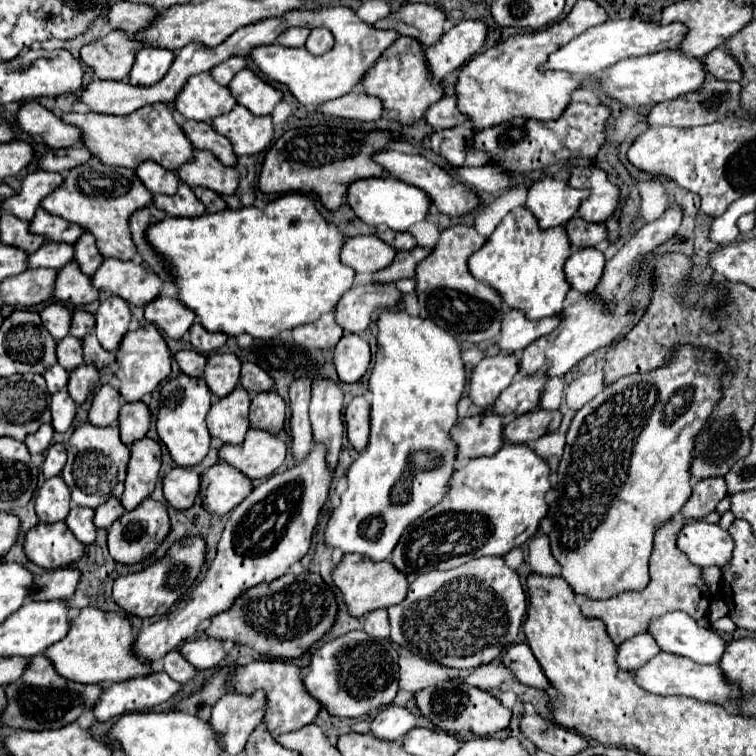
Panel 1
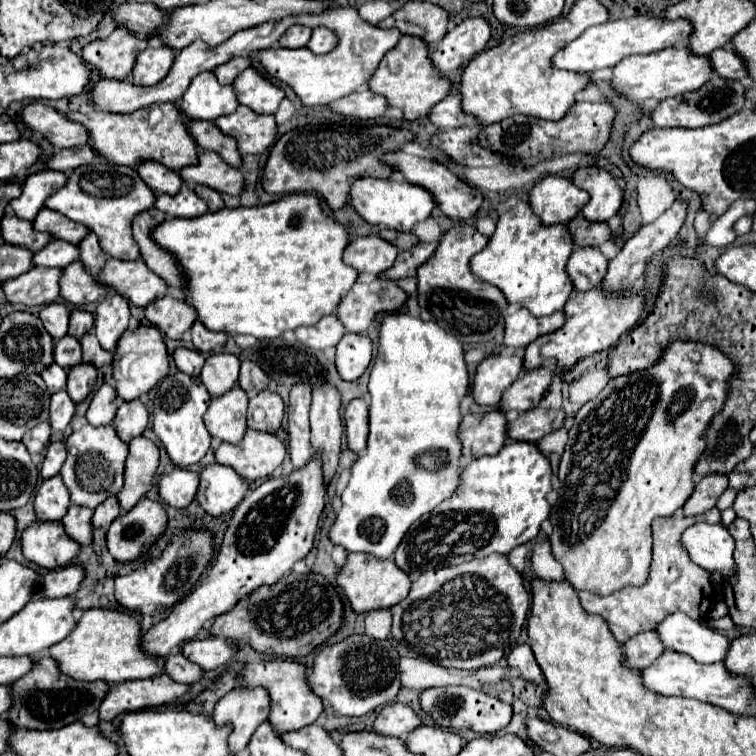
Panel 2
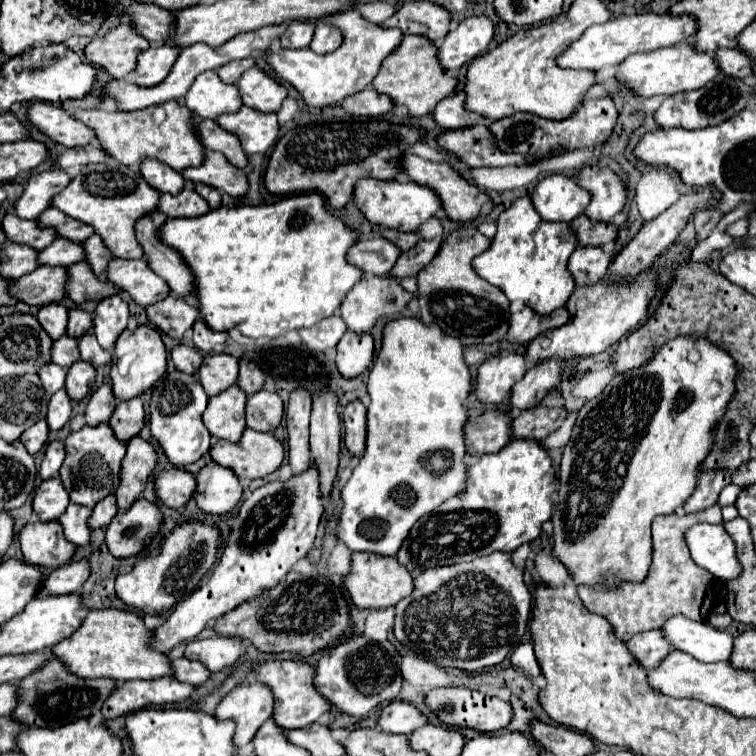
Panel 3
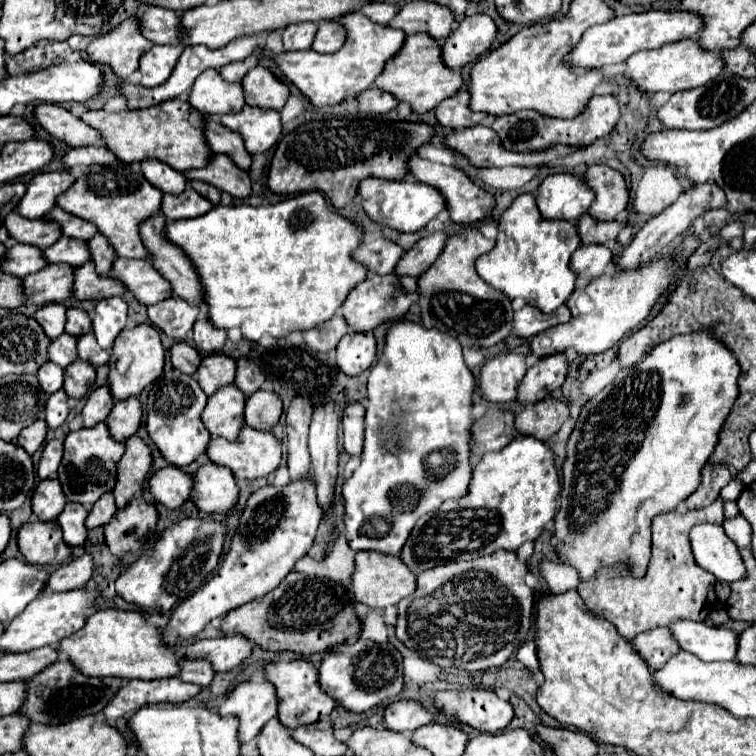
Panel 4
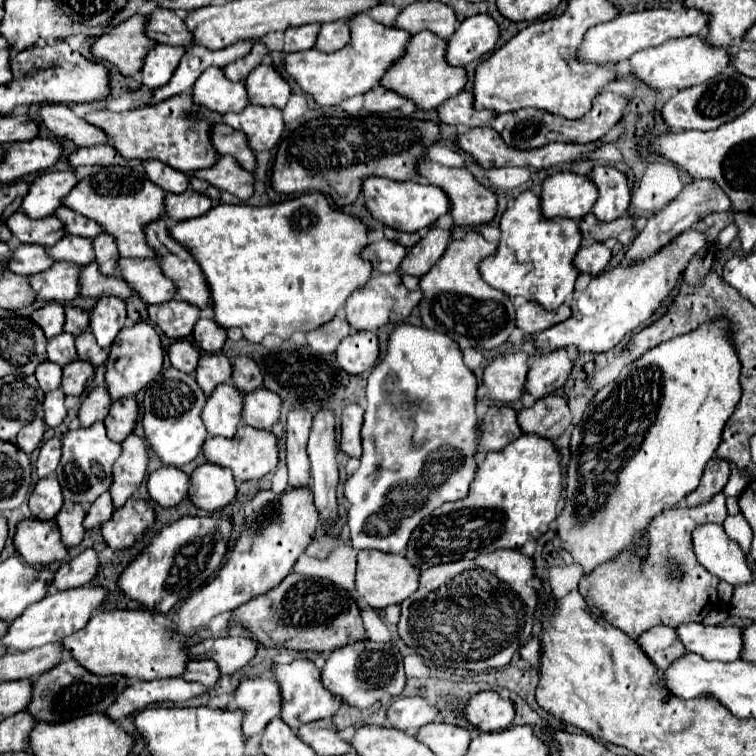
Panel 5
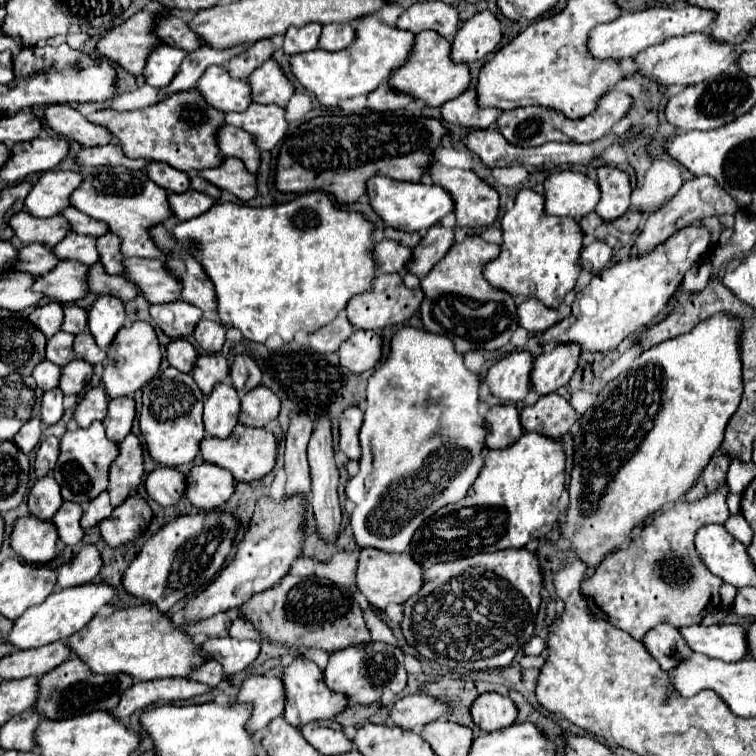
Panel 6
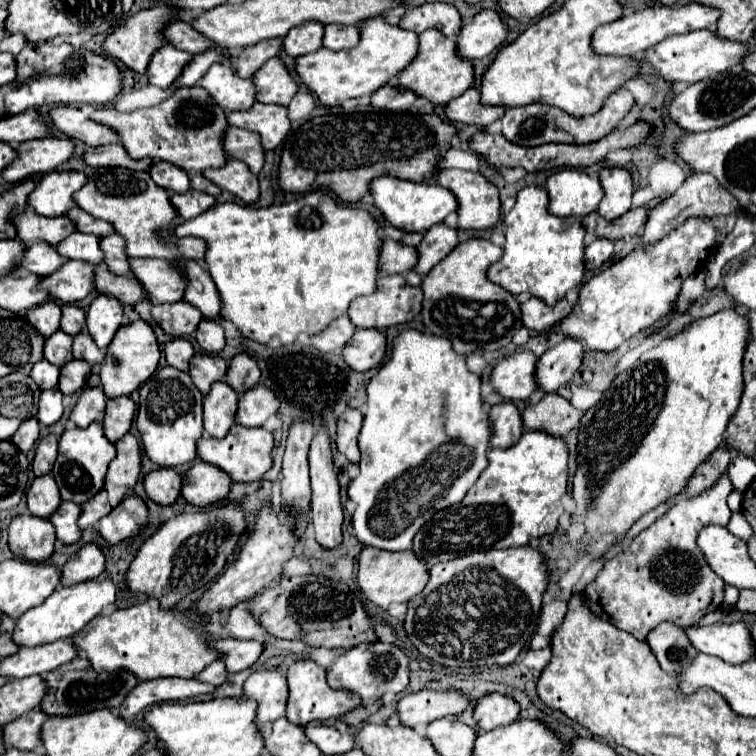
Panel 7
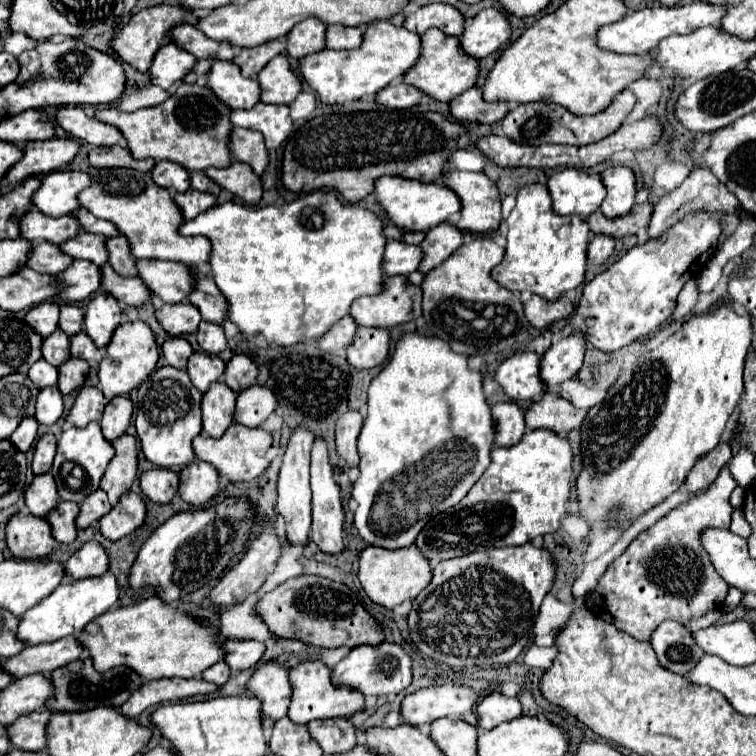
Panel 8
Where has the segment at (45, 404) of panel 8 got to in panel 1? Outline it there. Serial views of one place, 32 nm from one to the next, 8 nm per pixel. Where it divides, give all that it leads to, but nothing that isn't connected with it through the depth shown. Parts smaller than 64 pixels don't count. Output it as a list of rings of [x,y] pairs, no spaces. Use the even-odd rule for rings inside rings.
[[[58,392],[52,396],[52,426],[56,432],[66,432],[72,426],[76,414],[76,404],[68,392]]]

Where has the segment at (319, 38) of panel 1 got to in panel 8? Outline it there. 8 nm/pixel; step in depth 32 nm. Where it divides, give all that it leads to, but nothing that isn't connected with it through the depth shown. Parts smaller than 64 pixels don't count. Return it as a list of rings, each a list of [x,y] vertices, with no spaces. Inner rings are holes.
[[[328,26],[326,28],[326,48],[330,50],[350,50],[350,48],[358,48],[360,40],[362,40],[364,30],[360,26],[350,28],[350,26]]]

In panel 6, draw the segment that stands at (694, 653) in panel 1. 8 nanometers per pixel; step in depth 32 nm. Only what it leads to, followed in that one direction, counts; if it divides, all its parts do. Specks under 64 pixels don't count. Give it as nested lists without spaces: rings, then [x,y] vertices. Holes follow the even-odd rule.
[[[692,624],[680,628],[680,634],[694,652],[704,654],[708,658],[736,662],[746,658],[748,652],[744,628],[740,624]]]

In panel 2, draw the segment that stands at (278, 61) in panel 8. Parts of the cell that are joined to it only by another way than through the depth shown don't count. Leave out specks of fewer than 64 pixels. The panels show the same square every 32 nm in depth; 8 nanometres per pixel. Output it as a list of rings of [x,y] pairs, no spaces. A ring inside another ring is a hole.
[[[254,68],[242,70],[232,82],[232,88],[238,96],[238,102],[252,108],[256,114],[274,114],[284,98],[284,90],[270,84]]]

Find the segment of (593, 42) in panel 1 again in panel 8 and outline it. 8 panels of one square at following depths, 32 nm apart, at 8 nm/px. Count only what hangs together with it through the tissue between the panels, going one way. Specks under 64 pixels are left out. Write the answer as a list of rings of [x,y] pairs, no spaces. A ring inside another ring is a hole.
[[[692,2],[686,6],[652,6],[652,8],[644,8],[632,14],[626,14],[622,20],[602,26],[596,32],[596,46],[608,52],[616,52],[616,54],[634,54],[634,56],[644,56],[646,52],[650,52],[652,48],[656,48],[656,44],[660,44],[660,40],[672,36],[672,34],[688,34],[696,28],[704,28],[704,26],[718,26],[720,20],[724,16],[724,8],[722,6],[714,6],[714,4],[704,4],[704,2]]]

